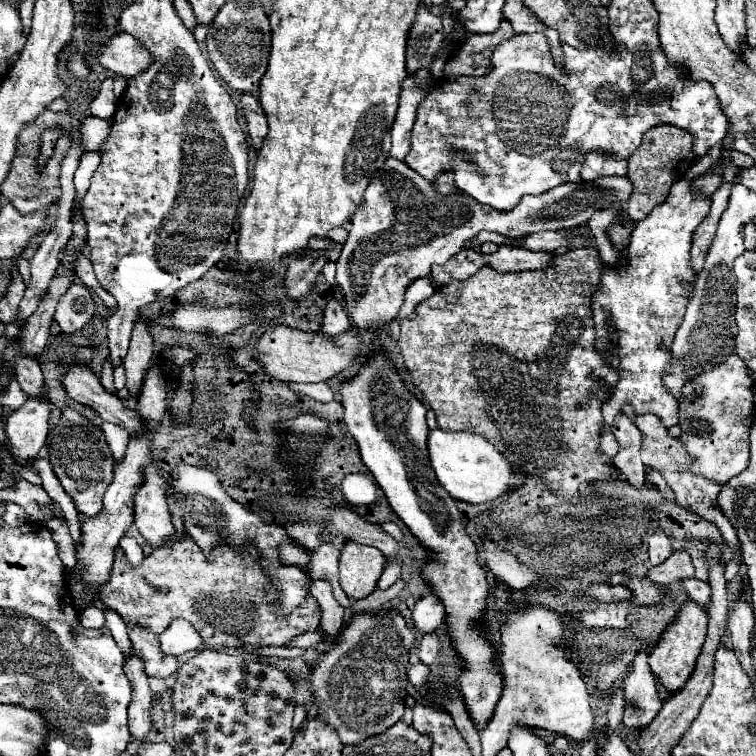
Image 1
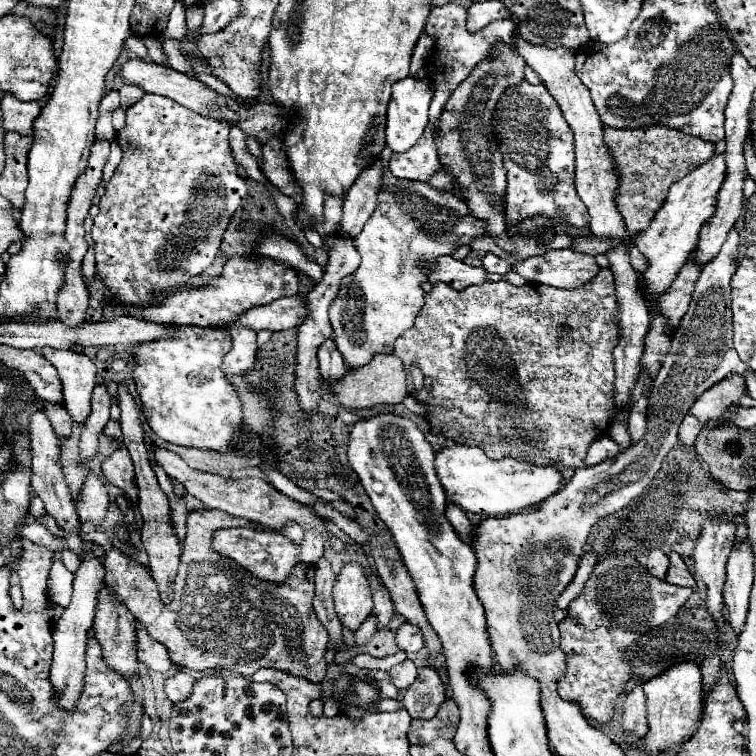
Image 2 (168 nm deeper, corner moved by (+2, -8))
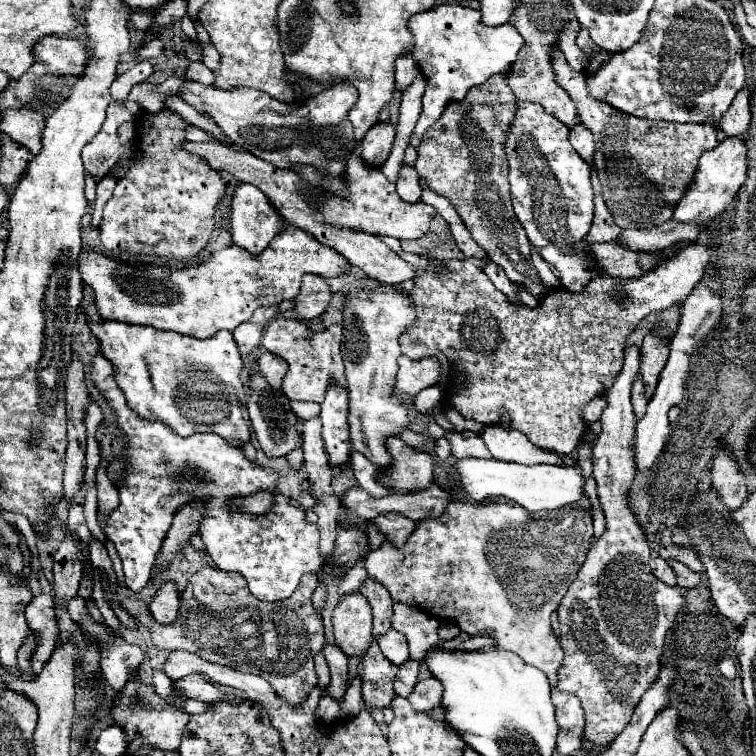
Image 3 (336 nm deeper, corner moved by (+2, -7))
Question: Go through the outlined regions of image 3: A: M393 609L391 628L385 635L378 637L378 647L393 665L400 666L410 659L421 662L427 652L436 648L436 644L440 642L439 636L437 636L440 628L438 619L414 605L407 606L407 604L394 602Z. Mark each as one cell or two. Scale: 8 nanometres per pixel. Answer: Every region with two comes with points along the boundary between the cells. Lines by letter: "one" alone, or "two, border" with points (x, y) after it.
A: two, border (391, 627), (398, 630), (406, 638), (410, 658)

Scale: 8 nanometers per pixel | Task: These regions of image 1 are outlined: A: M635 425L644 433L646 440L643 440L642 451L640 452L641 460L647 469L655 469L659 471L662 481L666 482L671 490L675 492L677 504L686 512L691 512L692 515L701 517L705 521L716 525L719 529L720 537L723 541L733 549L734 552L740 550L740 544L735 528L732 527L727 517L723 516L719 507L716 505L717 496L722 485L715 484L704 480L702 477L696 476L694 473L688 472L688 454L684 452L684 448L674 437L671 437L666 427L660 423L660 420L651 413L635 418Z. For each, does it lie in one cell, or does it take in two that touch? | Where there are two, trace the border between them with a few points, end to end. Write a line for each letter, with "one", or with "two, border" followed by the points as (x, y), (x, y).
A: one

